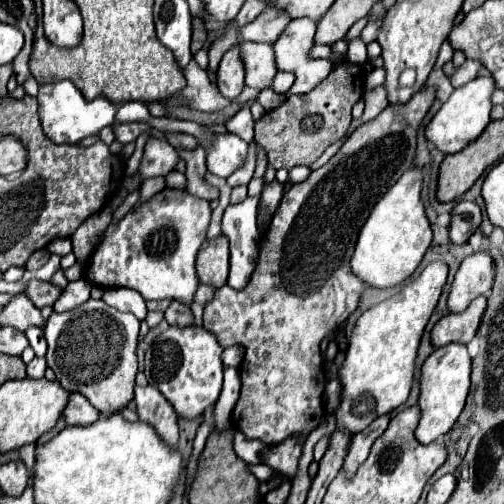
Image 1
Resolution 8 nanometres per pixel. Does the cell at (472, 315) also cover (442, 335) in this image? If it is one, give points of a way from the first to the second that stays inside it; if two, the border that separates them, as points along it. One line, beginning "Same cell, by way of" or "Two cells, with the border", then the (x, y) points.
Same cell, by way of (455, 325)

